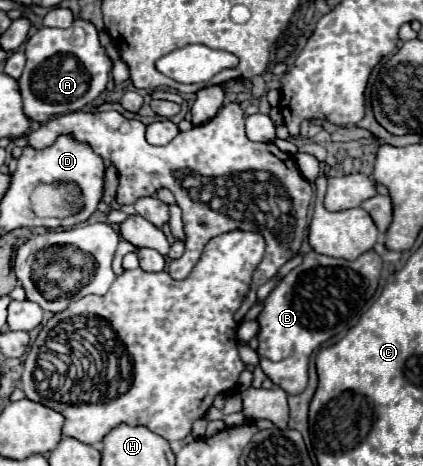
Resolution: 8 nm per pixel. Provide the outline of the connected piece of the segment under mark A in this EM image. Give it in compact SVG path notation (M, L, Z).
M74 20L70 28L38 28L24 48L26 66L18 78L24 114L36 122L76 112L94 102L108 84L112 60L98 42L98 32L88 20Z

